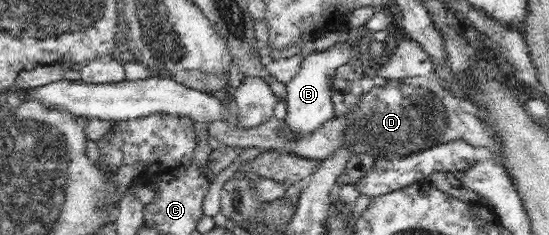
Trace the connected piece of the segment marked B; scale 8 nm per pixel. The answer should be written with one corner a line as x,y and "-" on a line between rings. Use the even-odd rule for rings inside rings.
345,43
337,44
327,51
313,51
306,55
299,74
286,84
287,114
283,120
281,139
285,139
287,145
296,145
299,139
313,134
320,126
333,119
333,104
330,100
332,89
329,89
327,78
348,61
351,61
351,51

